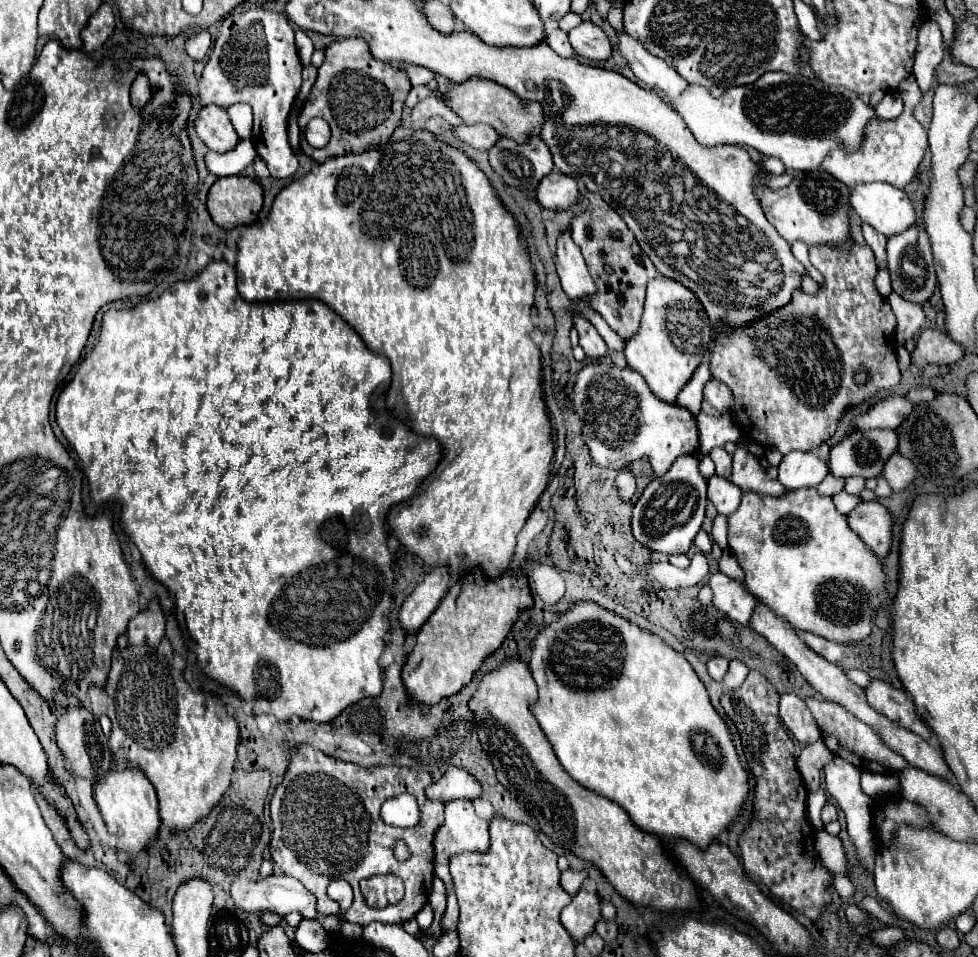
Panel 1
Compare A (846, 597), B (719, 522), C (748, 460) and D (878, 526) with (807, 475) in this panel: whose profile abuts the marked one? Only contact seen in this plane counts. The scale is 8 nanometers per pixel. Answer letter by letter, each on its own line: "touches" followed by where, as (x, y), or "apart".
A: touches (803, 487)
B: apart
C: touches (783, 484)
D: apart

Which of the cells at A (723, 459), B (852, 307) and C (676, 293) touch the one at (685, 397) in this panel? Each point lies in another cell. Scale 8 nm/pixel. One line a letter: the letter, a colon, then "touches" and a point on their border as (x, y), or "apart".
A: apart
B: touches (710, 369)
C: touches (687, 382)

